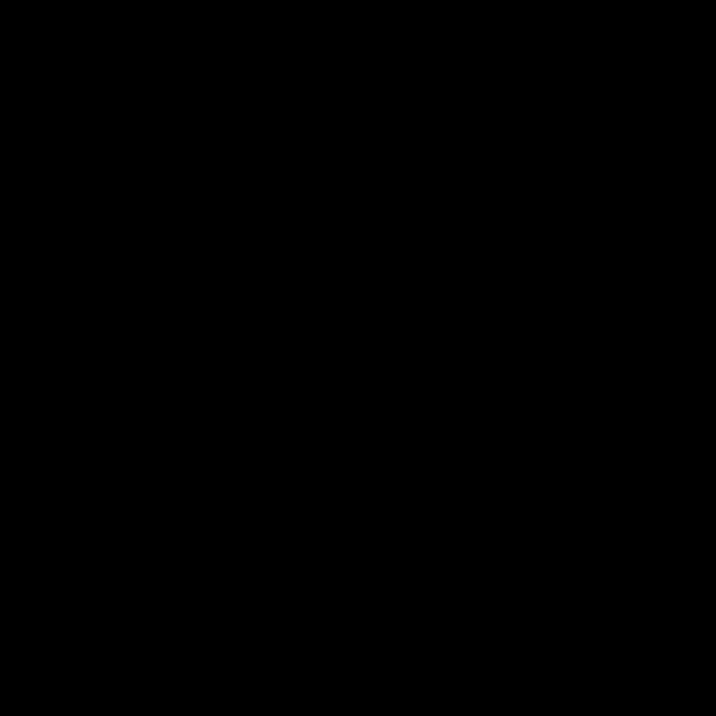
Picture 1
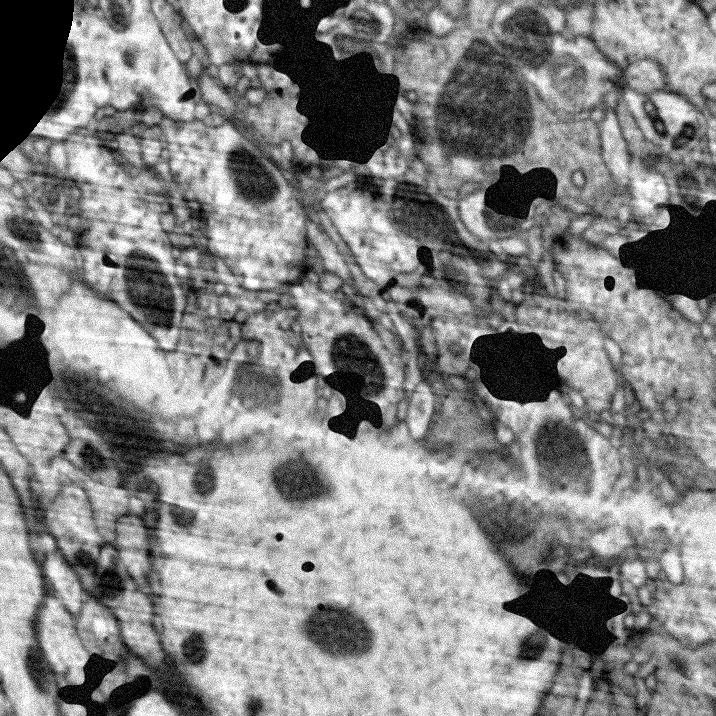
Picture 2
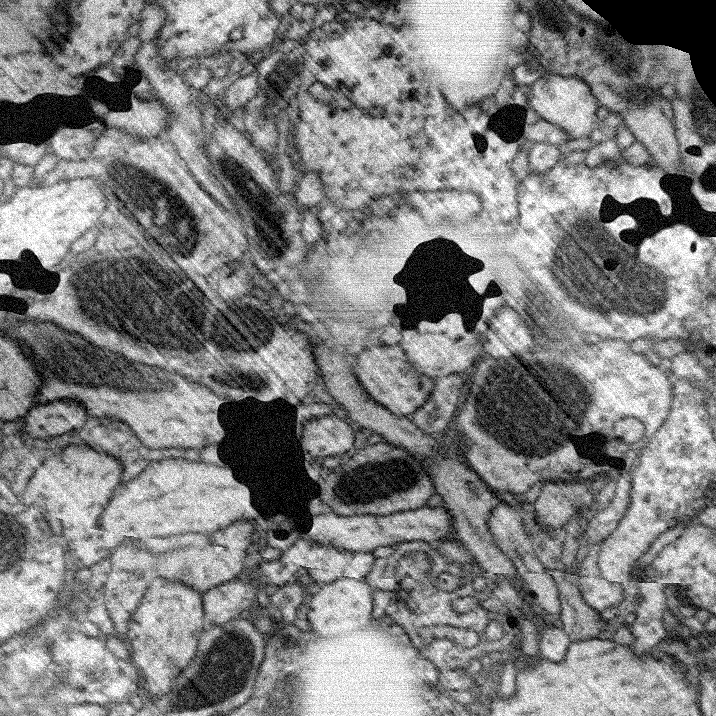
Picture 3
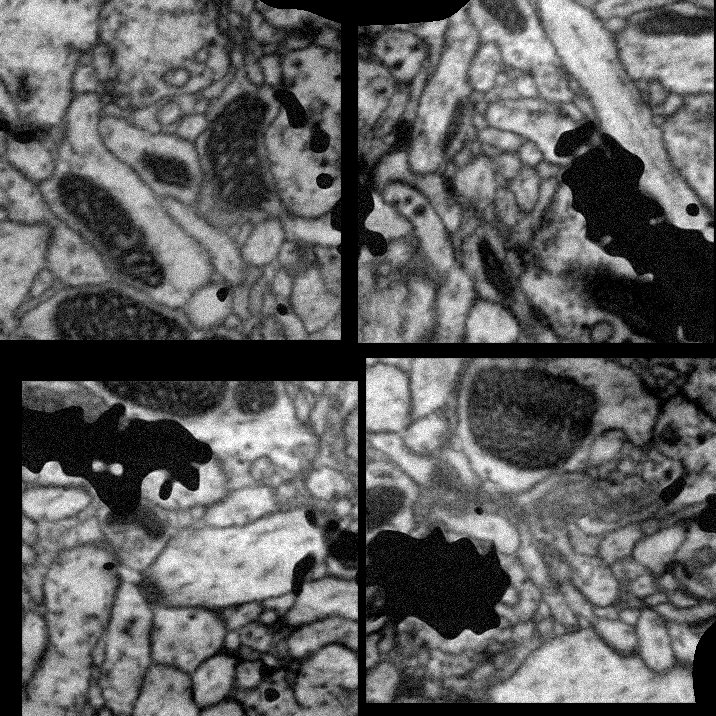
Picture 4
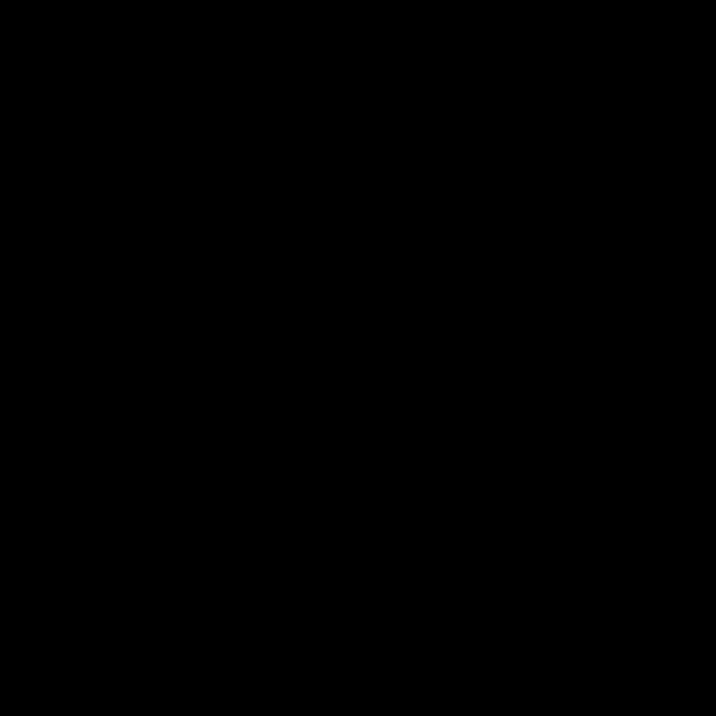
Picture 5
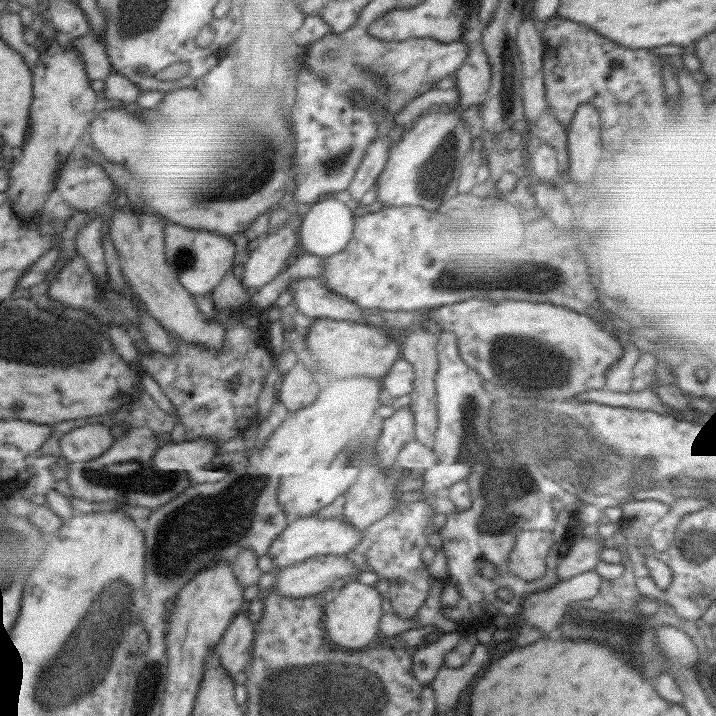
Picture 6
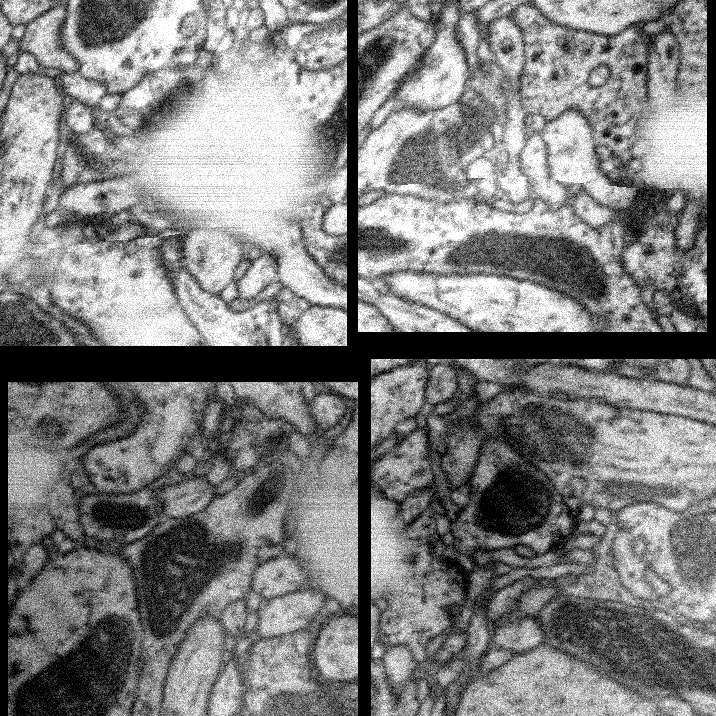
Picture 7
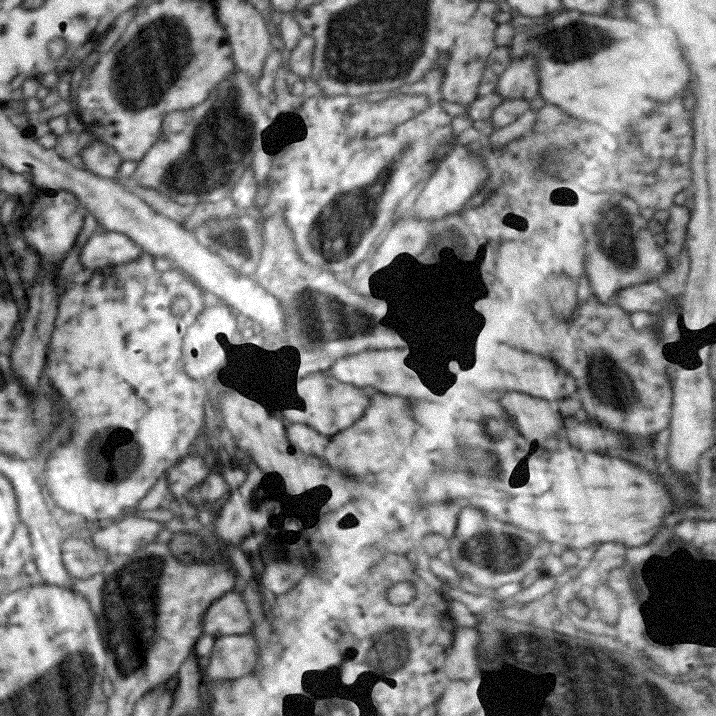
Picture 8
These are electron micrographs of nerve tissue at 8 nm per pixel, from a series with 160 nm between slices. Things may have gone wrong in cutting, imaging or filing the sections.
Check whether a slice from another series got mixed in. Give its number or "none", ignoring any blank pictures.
2

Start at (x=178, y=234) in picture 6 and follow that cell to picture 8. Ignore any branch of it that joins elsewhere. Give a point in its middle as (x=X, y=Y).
(x=210, y=340)

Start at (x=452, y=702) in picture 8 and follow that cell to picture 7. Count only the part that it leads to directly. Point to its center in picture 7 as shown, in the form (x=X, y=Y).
(x=517, y=638)

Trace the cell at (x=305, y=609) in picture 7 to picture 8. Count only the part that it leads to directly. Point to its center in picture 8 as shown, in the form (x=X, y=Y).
(x=231, y=657)

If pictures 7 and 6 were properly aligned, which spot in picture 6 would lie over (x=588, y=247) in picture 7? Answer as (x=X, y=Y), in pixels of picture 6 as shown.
(x=566, y=273)

